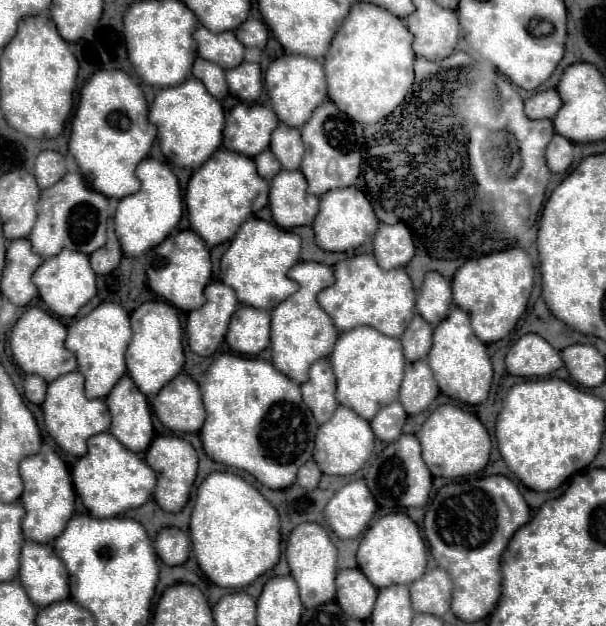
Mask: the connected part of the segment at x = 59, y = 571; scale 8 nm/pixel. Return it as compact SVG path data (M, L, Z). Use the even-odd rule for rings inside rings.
M26 542L20 556L20 584L38 606L50 606L68 598L68 574L52 544Z

